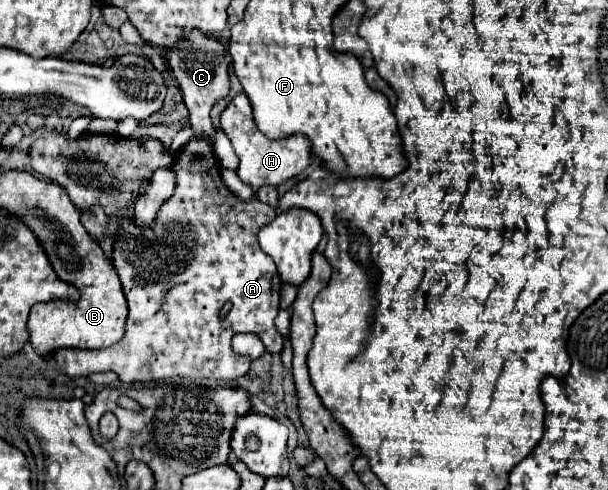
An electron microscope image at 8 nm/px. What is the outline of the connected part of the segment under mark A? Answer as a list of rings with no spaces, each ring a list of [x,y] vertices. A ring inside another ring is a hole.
[[[192,140],[192,144],[188,144],[188,148],[182,152],[182,158],[174,162],[176,190],[172,198],[162,204],[156,220],[150,226],[138,228],[134,218],[120,222],[110,262],[116,268],[118,278],[122,280],[122,290],[130,310],[124,338],[104,350],[66,348],[54,352],[52,358],[58,364],[58,370],[72,378],[88,376],[92,372],[114,372],[124,384],[152,382],[174,376],[198,382],[232,382],[244,376],[252,362],[250,356],[234,354],[232,350],[234,324],[236,334],[258,334],[270,354],[278,354],[282,350],[284,340],[274,328],[282,282],[276,272],[274,260],[264,254],[258,244],[258,230],[276,218],[276,210],[268,204],[258,202],[256,198],[244,202],[236,194],[232,194],[224,186],[216,170],[216,158],[210,150],[212,148],[206,140]],[[224,302],[232,302],[232,310],[226,318],[220,318]]]

